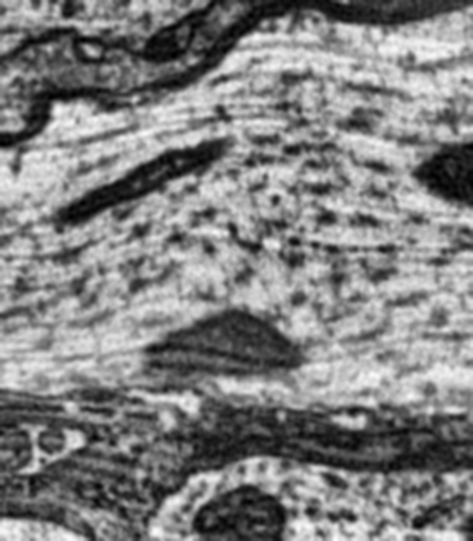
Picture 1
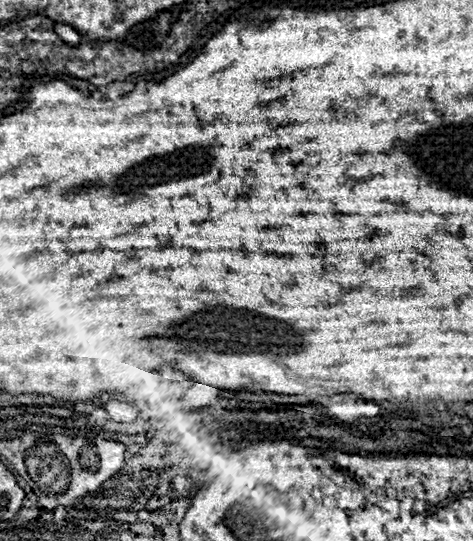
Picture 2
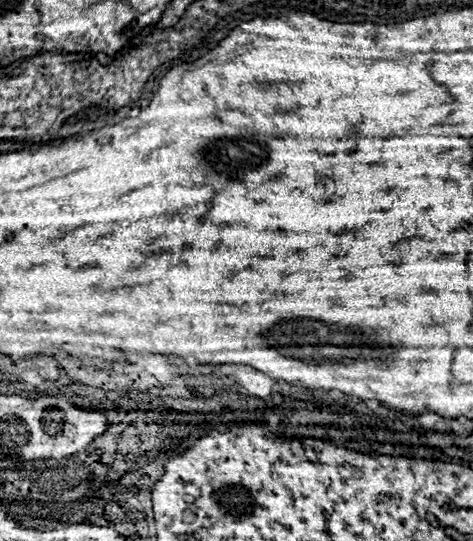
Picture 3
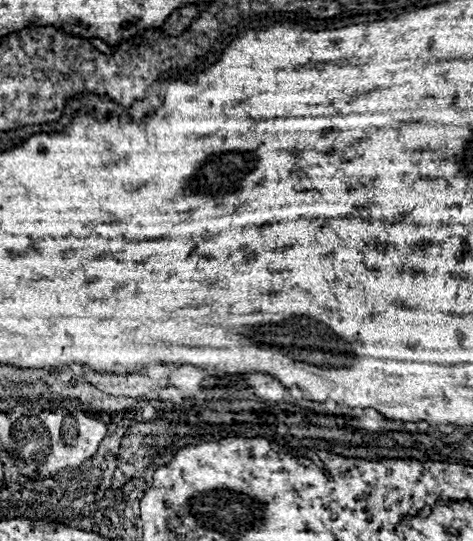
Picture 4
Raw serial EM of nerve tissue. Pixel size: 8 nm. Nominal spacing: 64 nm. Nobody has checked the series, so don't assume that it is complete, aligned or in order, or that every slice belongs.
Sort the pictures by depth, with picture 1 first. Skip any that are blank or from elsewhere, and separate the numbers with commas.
1, 2, 4, 3

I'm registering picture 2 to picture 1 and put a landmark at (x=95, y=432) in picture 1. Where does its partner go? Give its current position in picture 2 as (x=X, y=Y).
(x=129, y=448)

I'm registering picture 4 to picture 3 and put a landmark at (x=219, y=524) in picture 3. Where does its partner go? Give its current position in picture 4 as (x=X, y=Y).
(x=202, y=532)

